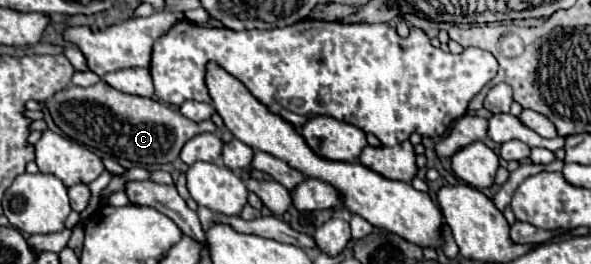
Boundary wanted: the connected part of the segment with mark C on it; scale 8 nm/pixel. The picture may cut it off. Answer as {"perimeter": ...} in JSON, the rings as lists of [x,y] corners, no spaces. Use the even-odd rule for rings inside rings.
{"perimeter":[[[105,81],[91,87],[67,87],[47,99],[45,105],[59,129],[73,141],[103,151],[115,159],[127,159],[141,165],[173,163],[191,137],[205,131],[217,133],[213,121],[195,123],[159,101],[121,93]]]}

